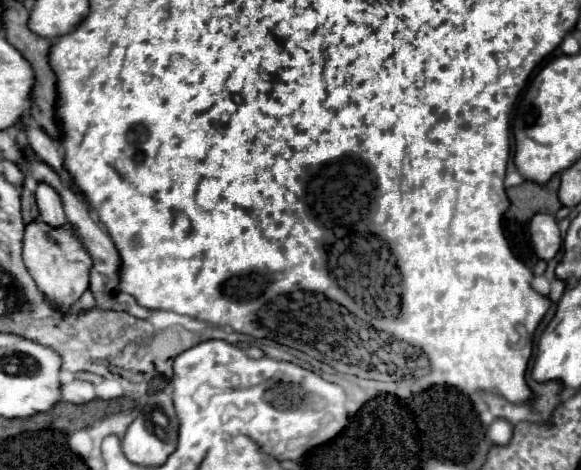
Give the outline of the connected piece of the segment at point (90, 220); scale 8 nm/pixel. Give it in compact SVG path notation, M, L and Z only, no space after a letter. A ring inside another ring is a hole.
M26 150L24 154L26 154L26 158L28 158L26 168L34 174L34 178L36 178L36 180L44 180L44 182L52 182L52 186L56 186L56 190L60 190L60 196L64 198L64 210L66 210L66 214L68 214L68 222L70 222L72 226L76 226L78 238L84 242L86 250L90 252L90 256L92 256L92 260L94 260L92 274L90 274L90 290L94 292L96 304L98 304L100 308L104 308L104 310L126 310L126 312L130 312L130 314L136 316L136 318L148 318L148 316L152 314L152 310L140 306L130 294L124 294L124 292L120 290L122 258L120 258L118 248L116 248L116 244L112 242L108 230L106 230L106 228L102 226L102 222L98 220L98 216L90 210L90 206L88 206L82 198L78 198L72 190L68 190L68 186L64 186L64 182L60 182L60 178L56 178L56 172L54 172L50 166L34 162L34 160L30 158L30 150Z

